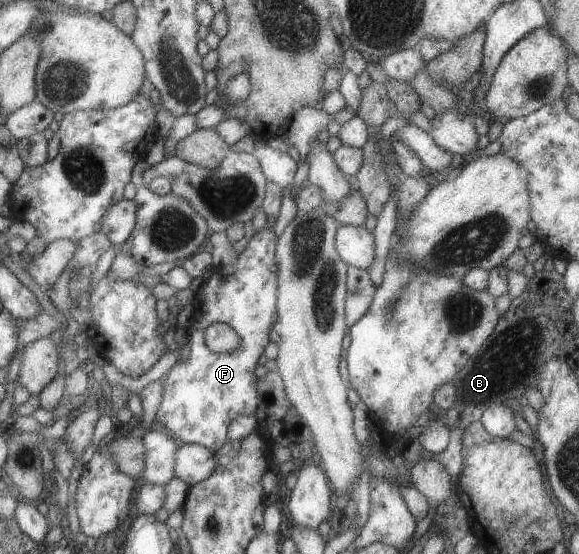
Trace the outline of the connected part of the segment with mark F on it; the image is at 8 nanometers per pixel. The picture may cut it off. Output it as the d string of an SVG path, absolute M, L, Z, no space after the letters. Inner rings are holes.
M264 227L255 231L238 257L229 264L210 267L210 275L203 279L193 293L194 312L187 325L187 342L190 346L189 357L185 362L176 362L159 381L163 386L162 400L156 411L155 424L185 443L203 445L215 452L228 438L228 424L241 415L254 416L257 410L258 392L256 377L253 373L263 348L269 344L269 330L276 326L276 284L277 265L274 257L276 236L272 229ZM211 323L229 325L240 338L240 349L230 353L211 352L204 343L205 329Z

